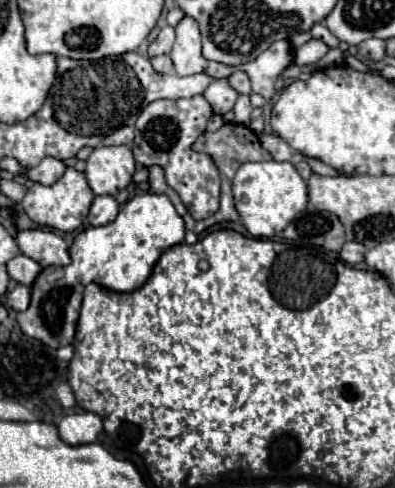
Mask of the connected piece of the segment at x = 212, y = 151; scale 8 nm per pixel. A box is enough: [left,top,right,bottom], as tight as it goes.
[148,124,272,234]

